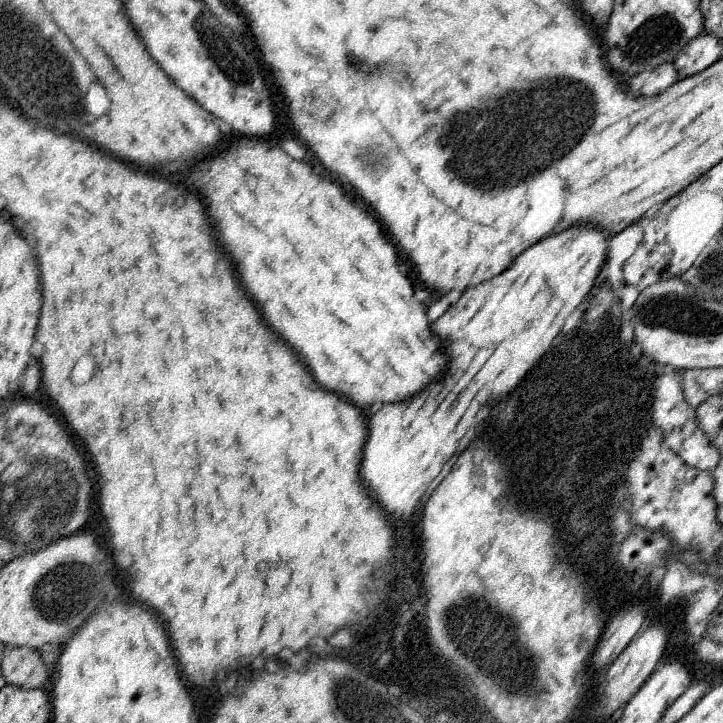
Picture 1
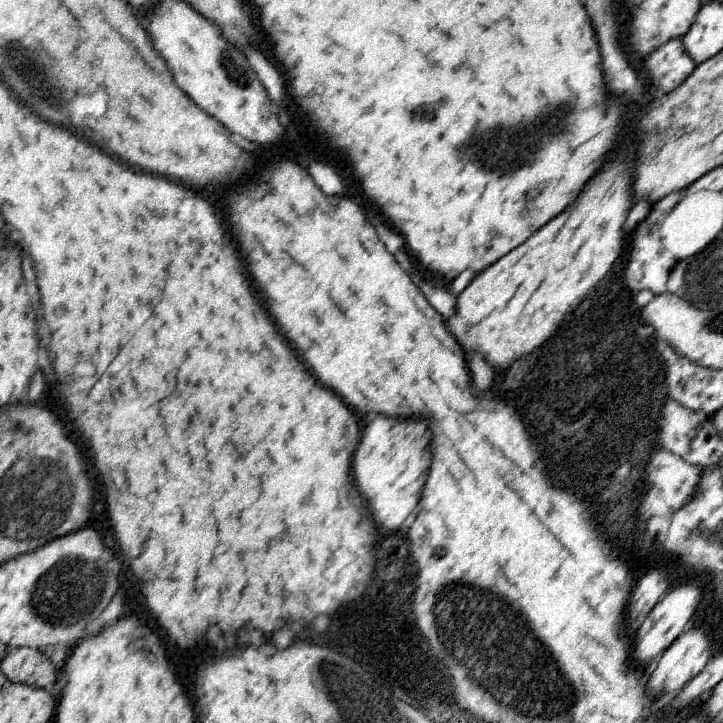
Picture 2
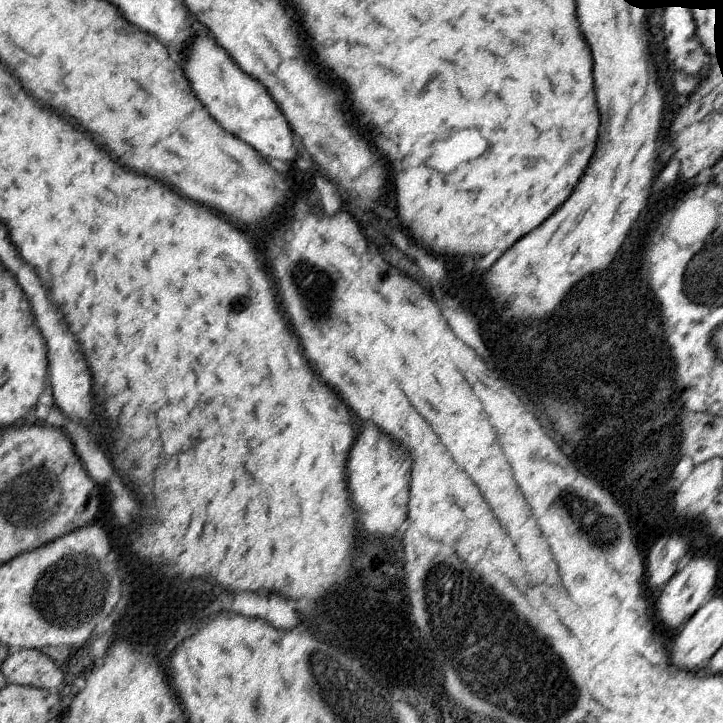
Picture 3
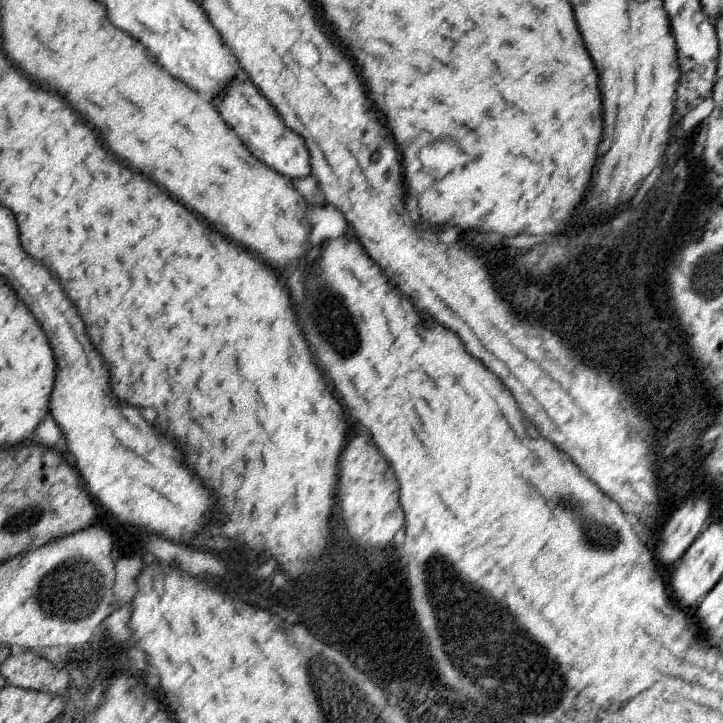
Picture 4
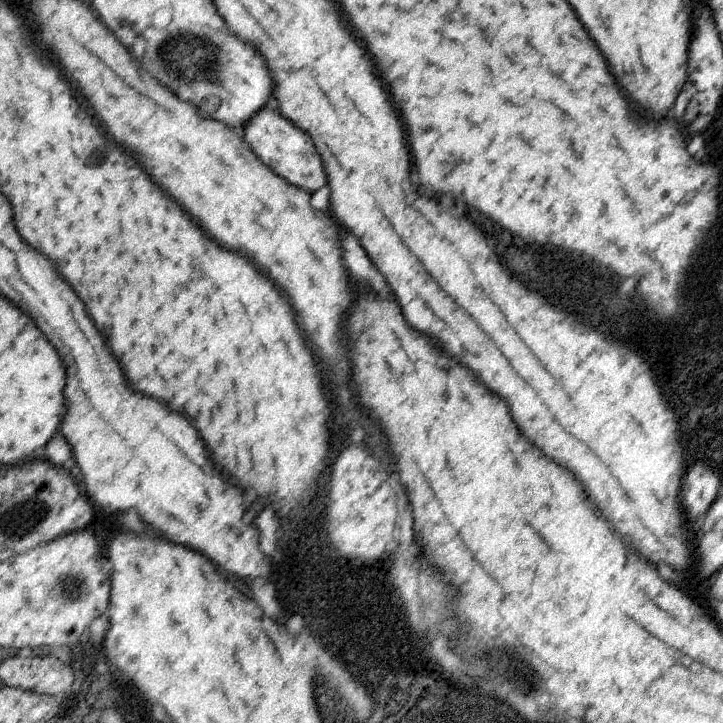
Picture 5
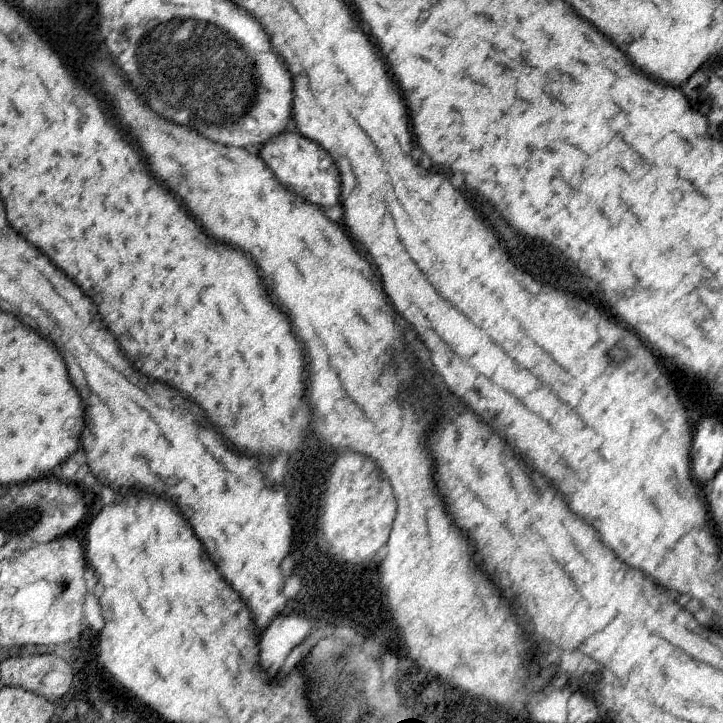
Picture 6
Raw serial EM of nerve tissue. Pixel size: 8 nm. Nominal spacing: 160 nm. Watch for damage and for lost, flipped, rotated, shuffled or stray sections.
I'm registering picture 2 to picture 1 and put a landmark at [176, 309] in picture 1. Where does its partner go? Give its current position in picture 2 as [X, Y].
[176, 309]

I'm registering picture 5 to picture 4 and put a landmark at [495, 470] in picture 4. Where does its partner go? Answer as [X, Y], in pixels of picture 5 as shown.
[495, 470]

